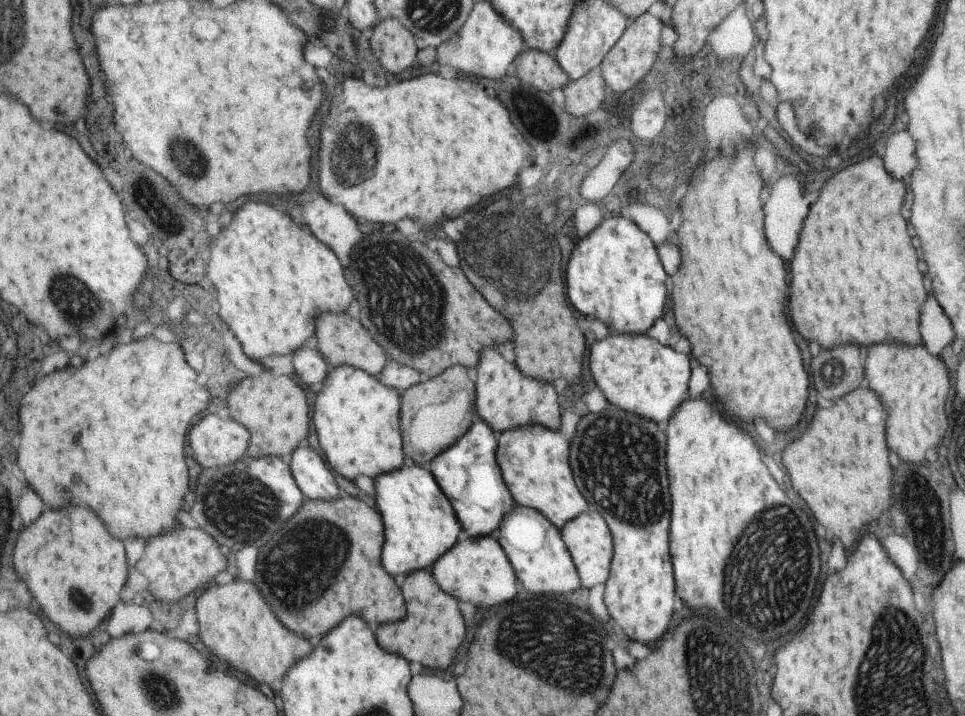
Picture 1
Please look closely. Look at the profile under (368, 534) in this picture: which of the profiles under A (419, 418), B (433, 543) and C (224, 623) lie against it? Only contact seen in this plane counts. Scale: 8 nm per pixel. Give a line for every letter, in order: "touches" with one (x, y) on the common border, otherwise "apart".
A: apart
B: touches (383, 548)
C: touches (276, 614)

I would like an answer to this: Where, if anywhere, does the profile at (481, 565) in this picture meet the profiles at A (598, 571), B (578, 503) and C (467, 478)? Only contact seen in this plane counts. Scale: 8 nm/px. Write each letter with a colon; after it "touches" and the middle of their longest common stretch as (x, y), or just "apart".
A: apart
B: apart
C: touches (479, 536)

